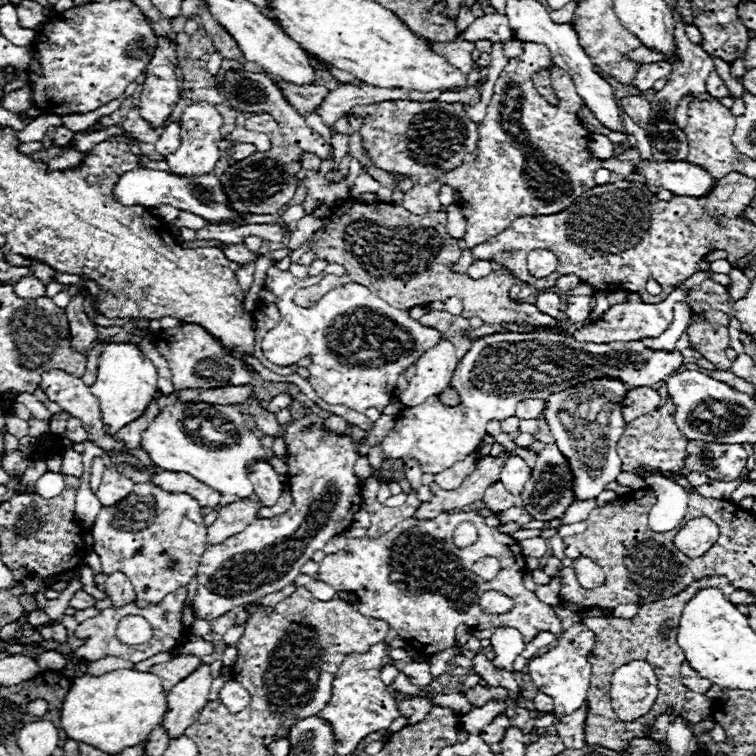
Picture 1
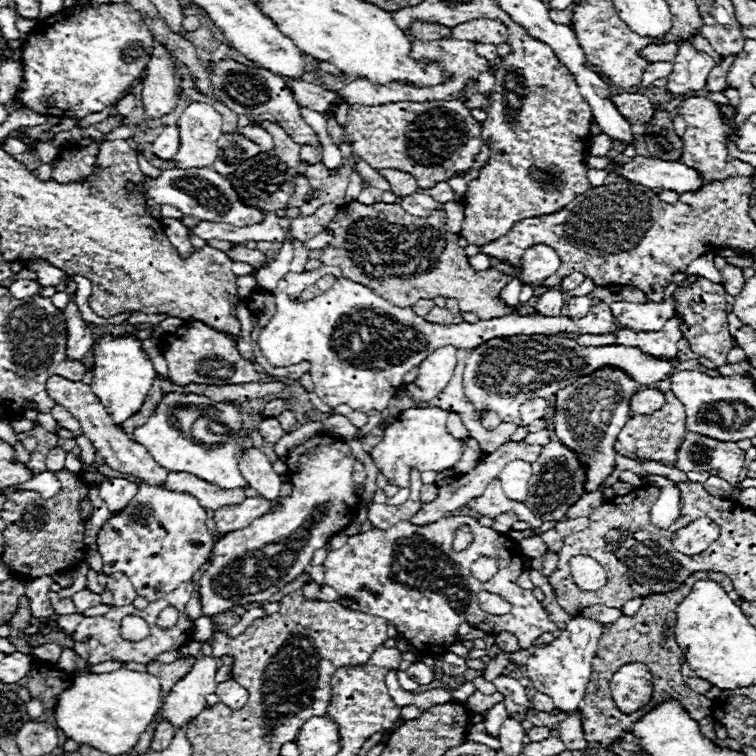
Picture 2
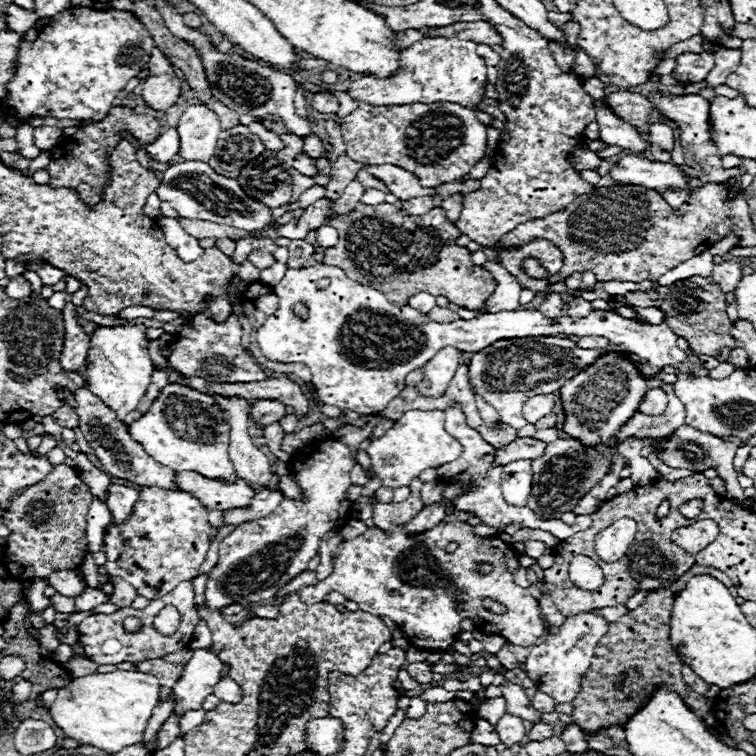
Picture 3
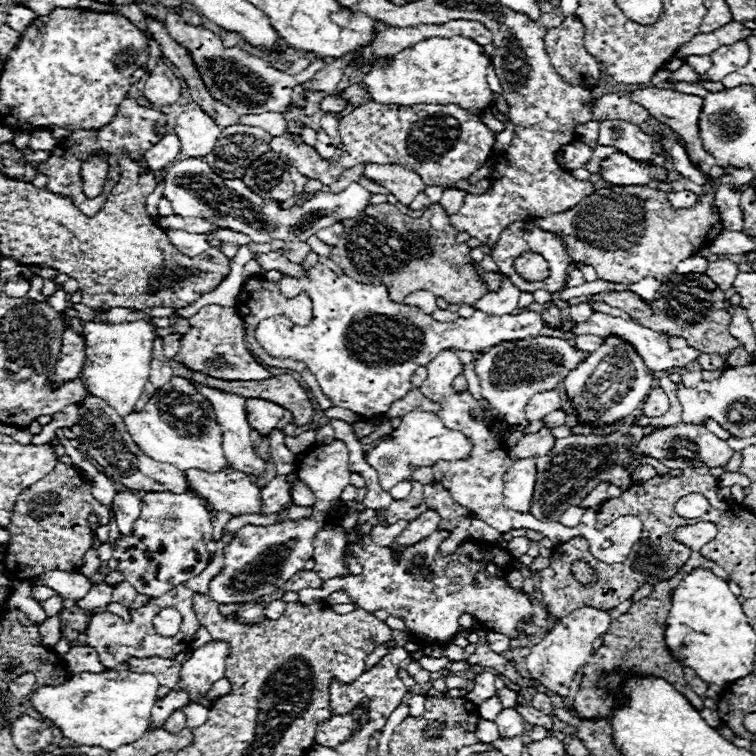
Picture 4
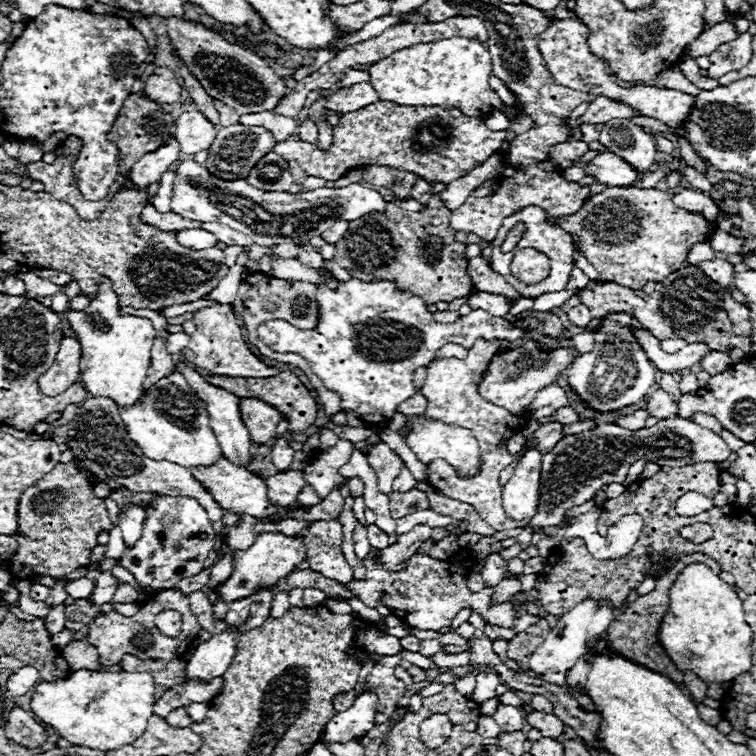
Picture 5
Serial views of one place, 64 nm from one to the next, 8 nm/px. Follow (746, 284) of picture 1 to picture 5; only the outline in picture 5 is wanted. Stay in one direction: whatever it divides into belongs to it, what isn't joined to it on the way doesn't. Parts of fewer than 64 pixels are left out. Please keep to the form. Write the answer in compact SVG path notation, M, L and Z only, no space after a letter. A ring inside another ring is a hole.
M706 260L700 262L700 268L706 272L706 276L710 276L710 280L718 282L722 288L728 288L734 276L734 264L730 264L728 260Z

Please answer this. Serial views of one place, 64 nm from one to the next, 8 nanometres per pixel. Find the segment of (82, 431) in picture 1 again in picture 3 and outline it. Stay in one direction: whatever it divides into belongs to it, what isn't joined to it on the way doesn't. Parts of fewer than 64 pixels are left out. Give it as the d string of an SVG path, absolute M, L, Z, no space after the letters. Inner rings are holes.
M62 406L58 412L52 414L52 418L62 428L72 428L72 430L78 428L78 416L76 416L76 412L70 406Z

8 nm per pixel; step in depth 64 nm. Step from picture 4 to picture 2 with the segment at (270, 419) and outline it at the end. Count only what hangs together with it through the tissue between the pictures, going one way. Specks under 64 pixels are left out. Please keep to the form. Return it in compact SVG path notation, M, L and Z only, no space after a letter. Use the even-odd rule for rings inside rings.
M274 398L274 400L270 400L270 402L266 402L266 406L264 406L264 412L260 414L260 418L266 418L266 416L278 416L278 414L282 414L286 408L286 400L282 400L282 398Z

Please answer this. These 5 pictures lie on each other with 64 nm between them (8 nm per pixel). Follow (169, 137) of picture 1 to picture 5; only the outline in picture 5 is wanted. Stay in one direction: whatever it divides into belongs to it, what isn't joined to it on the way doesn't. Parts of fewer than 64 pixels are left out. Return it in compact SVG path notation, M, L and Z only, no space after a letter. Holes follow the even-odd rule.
M170 138L168 142L164 142L160 148L156 148L154 152L144 154L134 166L132 166L132 180L136 186L150 186L154 182L160 180L160 176L174 164L178 162L180 156L180 144L176 142L176 138Z

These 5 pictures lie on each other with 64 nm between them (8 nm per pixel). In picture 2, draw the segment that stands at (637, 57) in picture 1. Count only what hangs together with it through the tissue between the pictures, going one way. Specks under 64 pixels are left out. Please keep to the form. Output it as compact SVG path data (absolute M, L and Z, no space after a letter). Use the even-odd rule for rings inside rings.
M674 42L656 46L656 44L648 44L646 48L642 48L638 54L650 62L670 62L674 58L674 54L678 52L678 46Z

